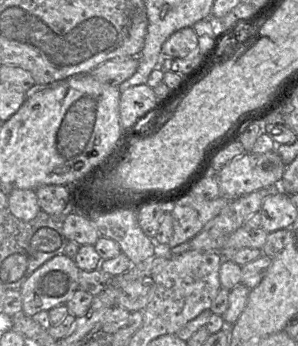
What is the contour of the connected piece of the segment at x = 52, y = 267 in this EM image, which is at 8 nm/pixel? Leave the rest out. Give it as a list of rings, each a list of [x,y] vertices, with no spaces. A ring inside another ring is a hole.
[[[64,254],[44,263],[20,287],[23,313],[29,317],[40,311],[66,305],[79,289],[80,269]]]

